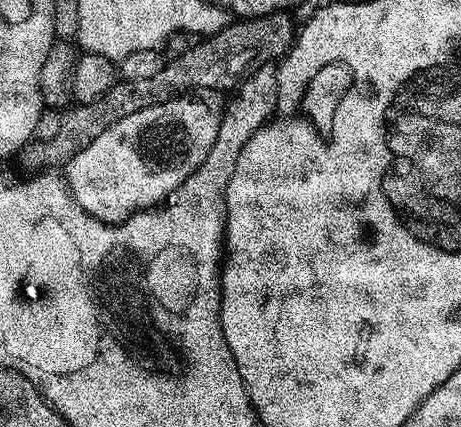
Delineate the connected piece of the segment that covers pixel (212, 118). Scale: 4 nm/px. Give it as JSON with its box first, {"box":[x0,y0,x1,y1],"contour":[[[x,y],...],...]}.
{"box":[64,94,223,224],"contour":[[[214,94],[178,96],[108,126],[96,142],[85,144],[65,161],[64,179],[74,201],[106,224],[118,224],[133,212],[161,205],[208,158],[222,121],[223,105],[218,100]]]}

